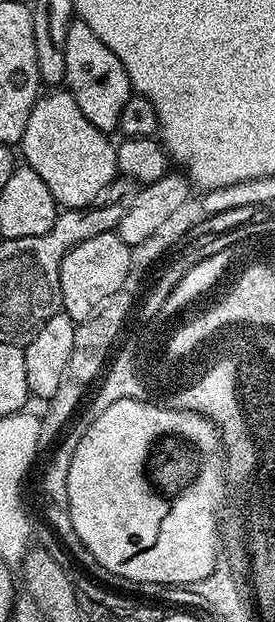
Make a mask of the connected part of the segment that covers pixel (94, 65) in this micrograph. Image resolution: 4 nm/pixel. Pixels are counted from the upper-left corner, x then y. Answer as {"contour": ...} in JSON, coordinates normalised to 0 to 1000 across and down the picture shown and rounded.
{"contour":[[[284,27],[240,47],[240,69],[233,72],[240,95],[240,117],[233,133],[240,143],[284,162],[284,175],[313,182],[313,195],[364,211],[407,214],[433,206],[436,183],[487,151],[473,124],[458,124],[458,111],[444,111],[444,98],[342,59],[342,47],[313,40]]]}

